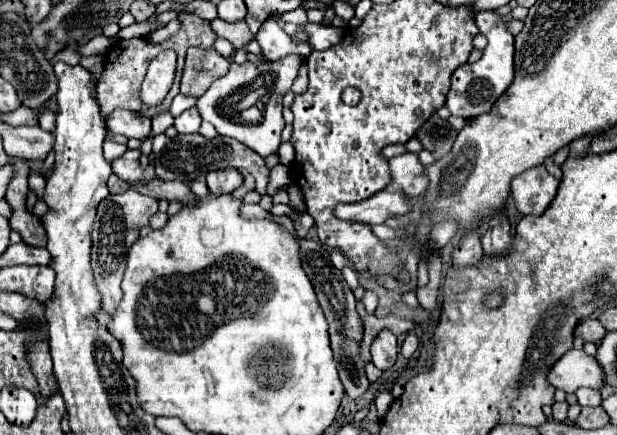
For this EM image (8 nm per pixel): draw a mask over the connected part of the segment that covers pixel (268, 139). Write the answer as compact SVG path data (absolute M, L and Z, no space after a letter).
M290 54L278 62L244 62L232 64L228 74L216 80L206 94L202 94L196 102L196 108L202 114L202 120L210 122L218 134L236 138L244 142L254 152L262 154L262 158L276 154L280 146L280 134L284 130L282 118L282 96L290 90L294 78L298 76L300 56Z

